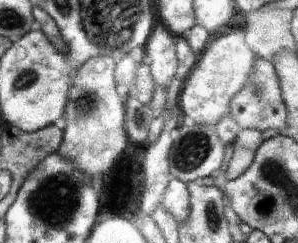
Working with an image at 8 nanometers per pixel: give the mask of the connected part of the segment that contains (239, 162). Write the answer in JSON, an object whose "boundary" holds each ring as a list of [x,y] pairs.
{"boundary":[[[242,129],[239,132],[239,136],[233,143],[233,156],[231,156],[227,172],[225,172],[227,181],[237,180],[251,166],[257,149],[264,141],[261,133],[261,131],[253,129]]]}

